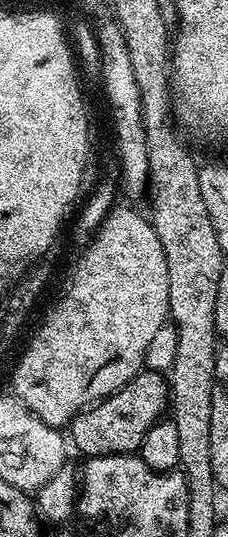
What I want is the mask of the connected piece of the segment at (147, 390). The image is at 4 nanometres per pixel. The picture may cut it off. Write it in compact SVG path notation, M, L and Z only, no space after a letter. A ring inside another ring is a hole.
M143 369L123 389L119 389L113 395L102 399L100 403L93 404L88 411L81 412L67 428L68 438L82 451L82 456L92 457L95 455L132 455L140 452L141 442L146 434L156 423L161 422L170 406L169 380L160 371Z

